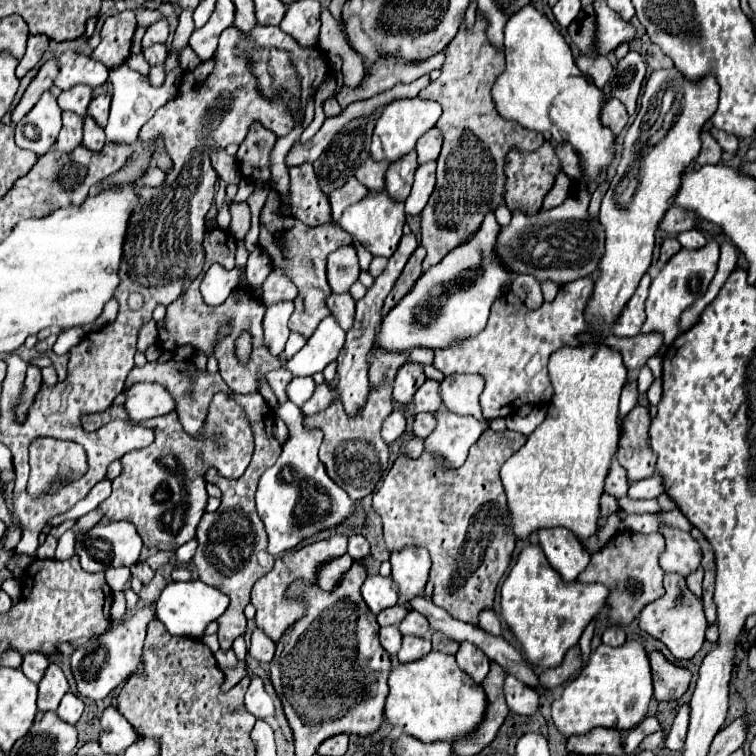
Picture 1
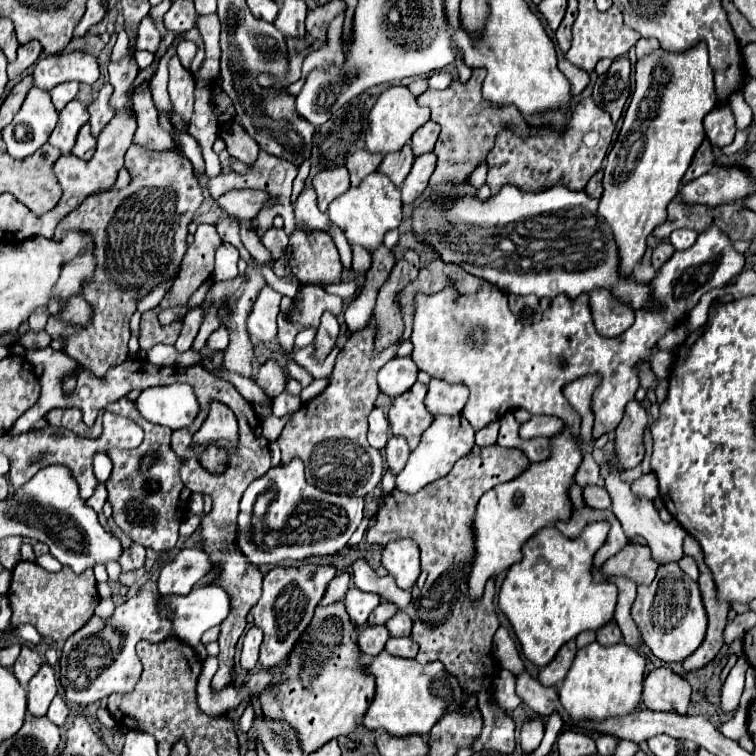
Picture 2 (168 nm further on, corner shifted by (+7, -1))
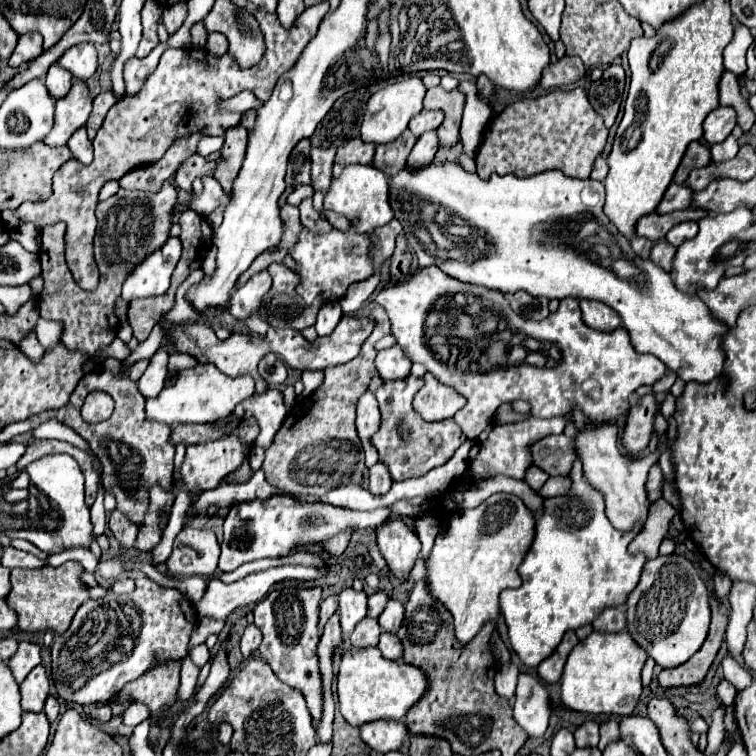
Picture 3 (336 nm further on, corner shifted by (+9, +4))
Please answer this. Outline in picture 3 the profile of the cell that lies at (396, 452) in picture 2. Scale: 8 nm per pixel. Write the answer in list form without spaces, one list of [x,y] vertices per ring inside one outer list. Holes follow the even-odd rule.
[[[376,462],[376,464],[370,468],[368,474],[370,474],[370,476],[368,476],[368,490],[370,490],[370,494],[374,494],[374,496],[384,496],[384,494],[390,490],[390,486],[392,486],[390,474],[386,474],[386,466],[382,466],[380,462]]]

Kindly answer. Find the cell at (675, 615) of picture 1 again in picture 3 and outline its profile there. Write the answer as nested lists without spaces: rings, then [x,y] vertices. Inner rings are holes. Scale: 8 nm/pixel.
[[[658,556],[644,564],[642,580],[626,600],[626,628],[660,668],[676,668],[690,660],[708,636],[708,586],[698,566],[682,556]]]

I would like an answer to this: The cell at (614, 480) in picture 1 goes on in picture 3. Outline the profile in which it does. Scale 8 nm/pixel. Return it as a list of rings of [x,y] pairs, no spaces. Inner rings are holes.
[[[558,434],[544,438],[532,446],[532,458],[538,468],[548,472],[550,476],[566,476],[570,472],[576,454],[572,450],[572,436]]]

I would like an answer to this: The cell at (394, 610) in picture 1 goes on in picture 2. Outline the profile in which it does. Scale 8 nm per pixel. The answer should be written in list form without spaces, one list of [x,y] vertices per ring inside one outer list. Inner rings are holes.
[[[382,601],[382,603],[372,611],[372,615],[368,617],[368,623],[370,623],[370,625],[382,625],[382,623],[386,623],[390,617],[394,617],[396,611],[398,611],[398,607],[396,607],[394,603]]]

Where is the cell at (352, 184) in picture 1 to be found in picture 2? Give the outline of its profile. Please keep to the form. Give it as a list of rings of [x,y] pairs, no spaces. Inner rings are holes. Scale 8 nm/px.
[[[338,167],[334,171],[322,171],[314,177],[314,189],[318,195],[318,209],[322,213],[328,211],[328,205],[350,189],[350,177],[346,167]]]

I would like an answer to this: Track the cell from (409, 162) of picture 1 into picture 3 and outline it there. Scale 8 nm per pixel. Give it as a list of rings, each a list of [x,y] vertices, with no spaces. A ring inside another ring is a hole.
[[[404,130],[396,140],[376,146],[376,154],[374,154],[376,168],[382,170],[386,176],[394,176],[398,170],[406,166],[408,154],[414,144],[416,144],[416,136],[410,130]]]

